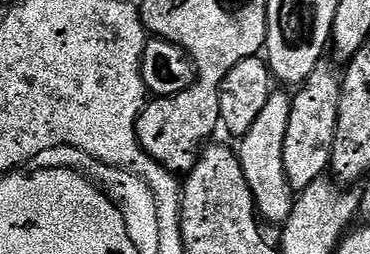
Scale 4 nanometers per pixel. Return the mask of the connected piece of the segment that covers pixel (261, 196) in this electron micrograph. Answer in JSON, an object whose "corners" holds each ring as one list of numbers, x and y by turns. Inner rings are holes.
{"corners":[[272,90,269,101,265,101,265,109,257,116,257,121,239,140,237,154,239,164,245,173,245,181,251,190,256,212,264,220,282,225,287,222,289,213,295,204,295,195,291,190,285,173,285,133,289,129,289,113,292,96,286,90]]}

